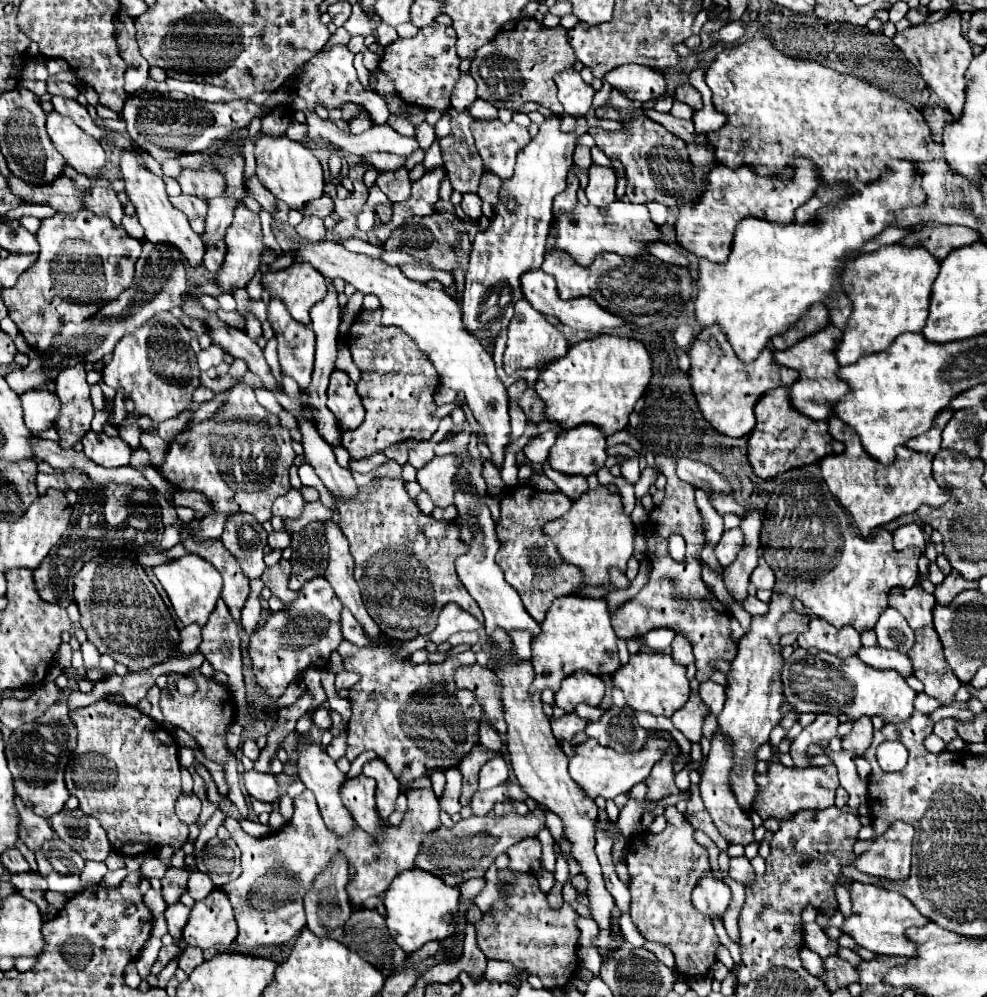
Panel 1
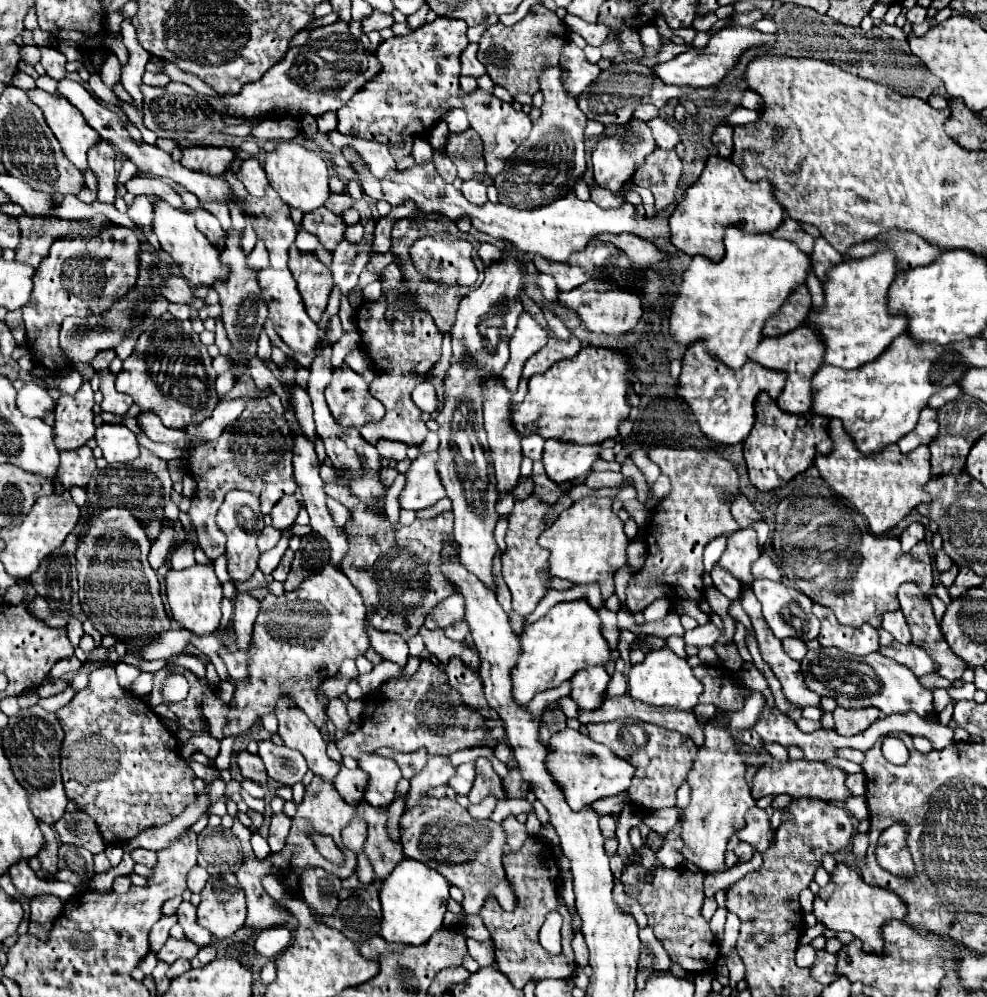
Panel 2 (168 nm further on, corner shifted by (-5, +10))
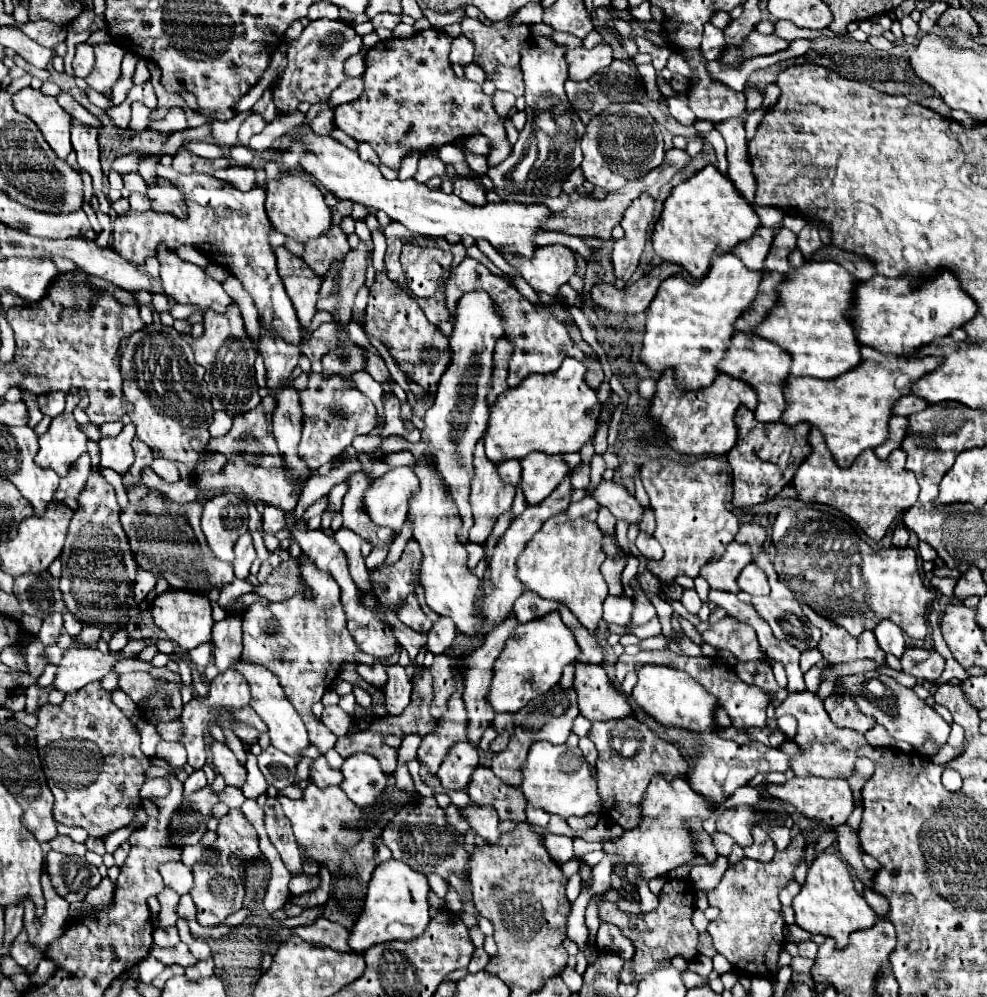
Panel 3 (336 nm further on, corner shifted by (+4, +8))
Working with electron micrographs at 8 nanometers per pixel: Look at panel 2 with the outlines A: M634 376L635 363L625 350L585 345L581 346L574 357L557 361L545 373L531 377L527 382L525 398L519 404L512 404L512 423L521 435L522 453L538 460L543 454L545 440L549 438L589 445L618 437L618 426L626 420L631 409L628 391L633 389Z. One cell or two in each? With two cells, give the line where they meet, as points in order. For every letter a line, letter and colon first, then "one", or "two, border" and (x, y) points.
A: two, border (521, 436), (530, 432), (537, 432), (545, 439)

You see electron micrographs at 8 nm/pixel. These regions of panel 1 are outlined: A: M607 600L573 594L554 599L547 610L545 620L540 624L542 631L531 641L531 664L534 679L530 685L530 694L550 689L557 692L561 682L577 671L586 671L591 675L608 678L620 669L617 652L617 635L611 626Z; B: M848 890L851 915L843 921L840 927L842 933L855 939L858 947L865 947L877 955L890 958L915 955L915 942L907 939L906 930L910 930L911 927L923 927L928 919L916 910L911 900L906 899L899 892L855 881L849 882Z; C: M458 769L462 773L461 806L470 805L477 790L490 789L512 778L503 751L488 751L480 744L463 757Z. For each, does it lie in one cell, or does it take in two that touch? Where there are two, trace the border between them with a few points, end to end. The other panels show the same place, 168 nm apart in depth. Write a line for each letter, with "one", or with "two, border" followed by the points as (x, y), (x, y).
A: one
B: one
C: two, border (503, 755), (497, 754), (493, 756), (480, 769), (477, 783), (478, 789)

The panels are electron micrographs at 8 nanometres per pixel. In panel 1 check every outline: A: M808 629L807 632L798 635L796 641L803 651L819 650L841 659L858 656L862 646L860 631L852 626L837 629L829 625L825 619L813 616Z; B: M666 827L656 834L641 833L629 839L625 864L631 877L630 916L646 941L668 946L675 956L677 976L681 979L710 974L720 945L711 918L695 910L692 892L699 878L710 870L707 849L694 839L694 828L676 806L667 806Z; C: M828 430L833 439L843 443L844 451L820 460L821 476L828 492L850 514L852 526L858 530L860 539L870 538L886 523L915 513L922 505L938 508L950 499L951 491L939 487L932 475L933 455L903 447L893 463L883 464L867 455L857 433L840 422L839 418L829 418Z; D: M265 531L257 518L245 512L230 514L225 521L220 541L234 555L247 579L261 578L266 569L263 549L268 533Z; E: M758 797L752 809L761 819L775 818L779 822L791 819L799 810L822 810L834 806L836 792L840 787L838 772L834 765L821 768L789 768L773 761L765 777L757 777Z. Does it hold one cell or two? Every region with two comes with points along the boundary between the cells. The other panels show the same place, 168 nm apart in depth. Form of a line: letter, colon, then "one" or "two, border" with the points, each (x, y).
A: one
B: one
C: one
D: one
E: one

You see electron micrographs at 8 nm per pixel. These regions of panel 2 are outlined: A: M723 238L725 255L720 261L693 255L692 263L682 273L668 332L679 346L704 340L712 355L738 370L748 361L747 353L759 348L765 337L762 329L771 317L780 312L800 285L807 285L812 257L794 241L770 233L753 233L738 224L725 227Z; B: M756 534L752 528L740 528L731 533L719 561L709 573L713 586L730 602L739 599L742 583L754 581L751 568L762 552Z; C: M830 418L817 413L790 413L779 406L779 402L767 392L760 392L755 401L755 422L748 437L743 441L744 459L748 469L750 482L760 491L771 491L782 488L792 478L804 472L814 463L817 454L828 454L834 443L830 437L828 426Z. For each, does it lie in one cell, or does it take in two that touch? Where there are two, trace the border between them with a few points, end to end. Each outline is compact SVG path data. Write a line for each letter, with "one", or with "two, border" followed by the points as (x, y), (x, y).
A: one
B: two, border (717, 564), (731, 572), (742, 582)
C: one

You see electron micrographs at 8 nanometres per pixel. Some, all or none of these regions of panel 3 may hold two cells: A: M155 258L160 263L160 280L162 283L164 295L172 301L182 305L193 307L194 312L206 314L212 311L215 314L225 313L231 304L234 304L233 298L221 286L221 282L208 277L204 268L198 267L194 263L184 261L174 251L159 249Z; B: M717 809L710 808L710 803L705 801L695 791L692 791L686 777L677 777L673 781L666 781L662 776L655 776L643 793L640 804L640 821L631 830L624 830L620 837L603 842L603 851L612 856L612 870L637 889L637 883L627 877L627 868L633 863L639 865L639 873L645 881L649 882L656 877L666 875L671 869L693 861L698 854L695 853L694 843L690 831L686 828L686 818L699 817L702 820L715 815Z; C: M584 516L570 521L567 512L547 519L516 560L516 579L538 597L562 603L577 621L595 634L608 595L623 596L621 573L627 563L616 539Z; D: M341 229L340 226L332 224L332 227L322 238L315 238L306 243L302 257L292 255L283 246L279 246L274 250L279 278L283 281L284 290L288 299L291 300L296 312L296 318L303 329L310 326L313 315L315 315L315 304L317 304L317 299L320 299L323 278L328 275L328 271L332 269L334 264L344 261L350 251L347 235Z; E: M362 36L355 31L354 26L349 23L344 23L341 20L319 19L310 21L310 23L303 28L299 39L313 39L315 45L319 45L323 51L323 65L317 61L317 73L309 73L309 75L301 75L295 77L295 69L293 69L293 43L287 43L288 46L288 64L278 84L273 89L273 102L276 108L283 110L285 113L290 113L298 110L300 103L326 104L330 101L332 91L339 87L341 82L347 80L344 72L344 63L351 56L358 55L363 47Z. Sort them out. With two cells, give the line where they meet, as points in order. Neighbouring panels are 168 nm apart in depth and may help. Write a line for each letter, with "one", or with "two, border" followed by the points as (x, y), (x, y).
A: one
B: one
C: two, border (604, 533), (601, 548), (605, 558), (599, 569), (609, 594)
D: two, border (302, 257), (302, 260), (322, 278)
E: one

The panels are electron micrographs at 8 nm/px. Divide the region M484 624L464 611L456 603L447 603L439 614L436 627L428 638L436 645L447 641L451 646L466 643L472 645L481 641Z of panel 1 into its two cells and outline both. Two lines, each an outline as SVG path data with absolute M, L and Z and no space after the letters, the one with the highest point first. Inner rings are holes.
M447 603L439 614L436 627L431 631L428 638L436 645L448 642L448 639L460 632L478 632L483 633L484 624L473 615L464 611L456 603Z
M460 632L452 635L450 639L448 639L448 643L451 646L456 646L457 644L466 643L472 645L474 643L478 643L481 641L480 638L482 635L478 632Z

